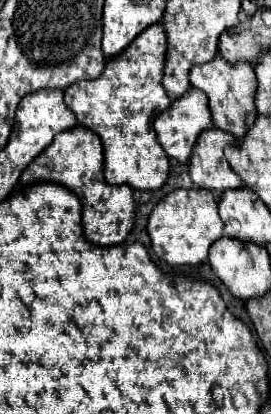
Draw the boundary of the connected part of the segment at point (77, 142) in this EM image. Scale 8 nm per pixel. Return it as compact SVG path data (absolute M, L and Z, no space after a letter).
M75 126L67 132L55 136L51 146L43 150L23 172L17 190L25 190L37 182L55 182L65 188L71 188L83 204L83 236L95 246L115 246L121 244L131 228L135 218L135 200L129 186L109 186L103 178L103 148L101 138L85 126Z

